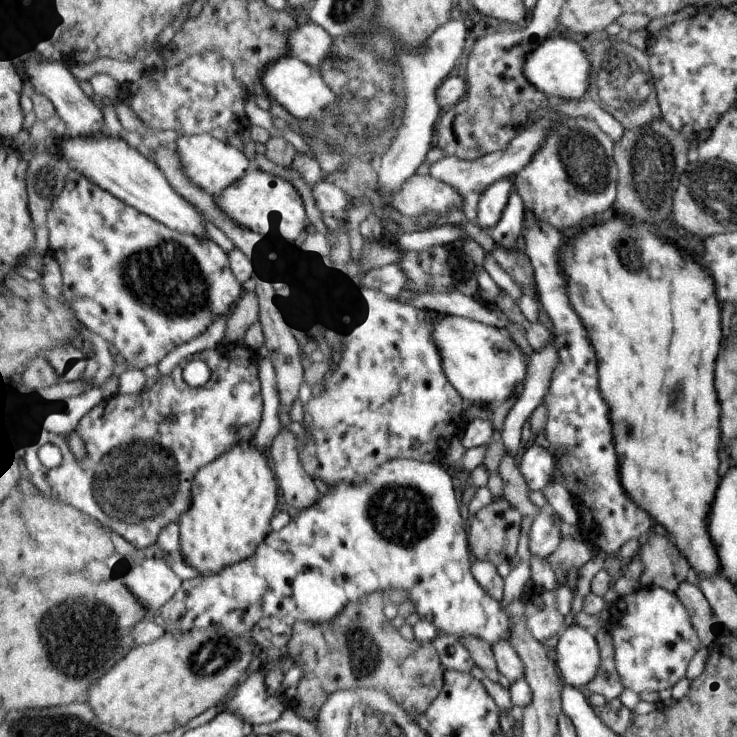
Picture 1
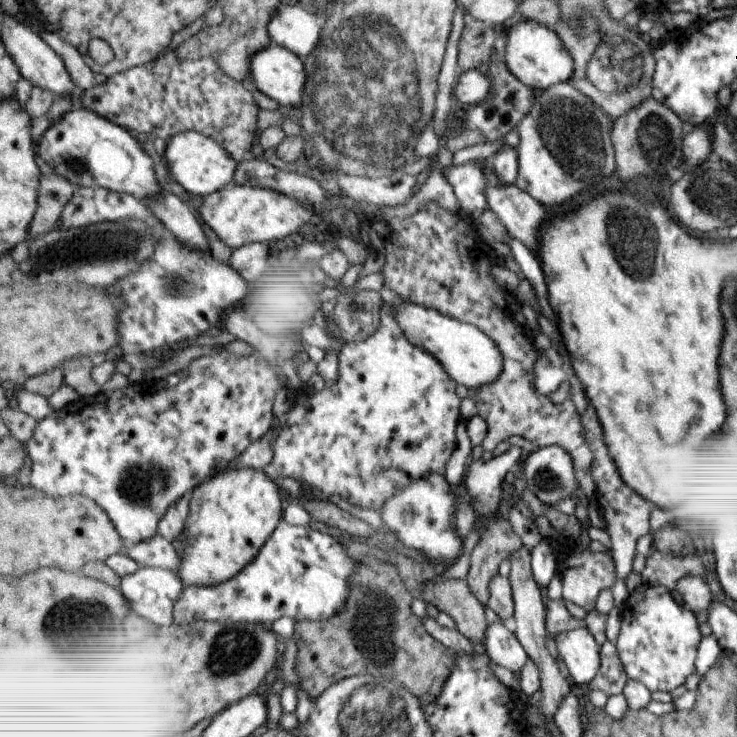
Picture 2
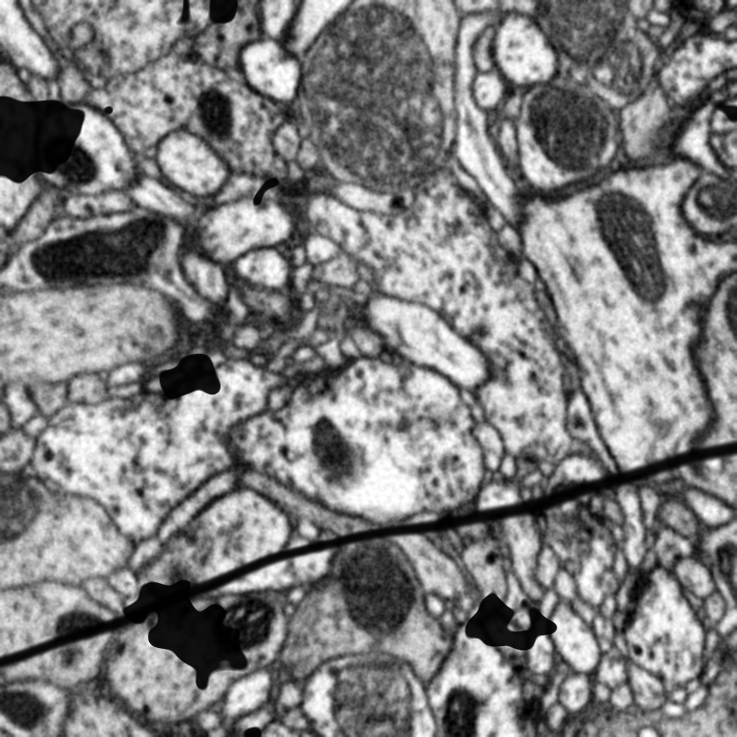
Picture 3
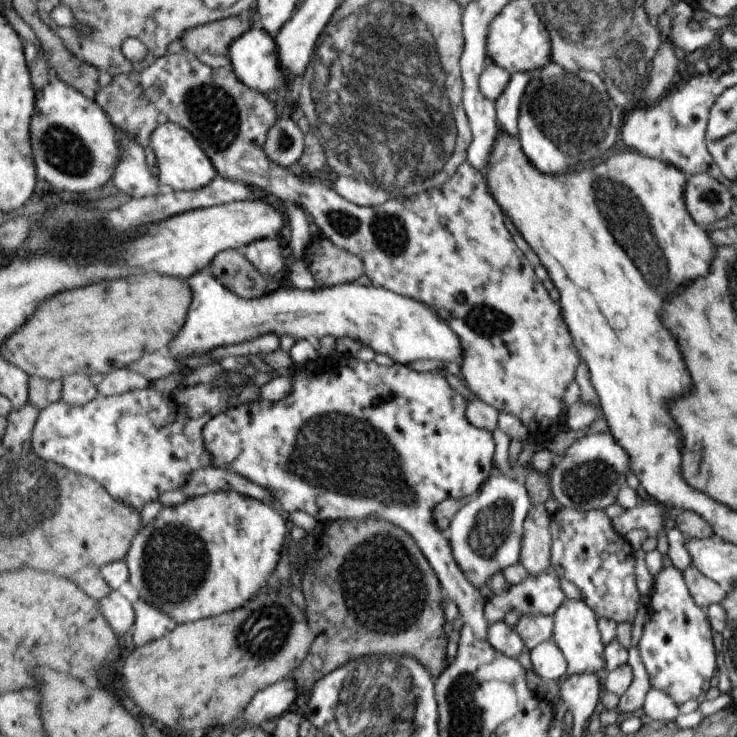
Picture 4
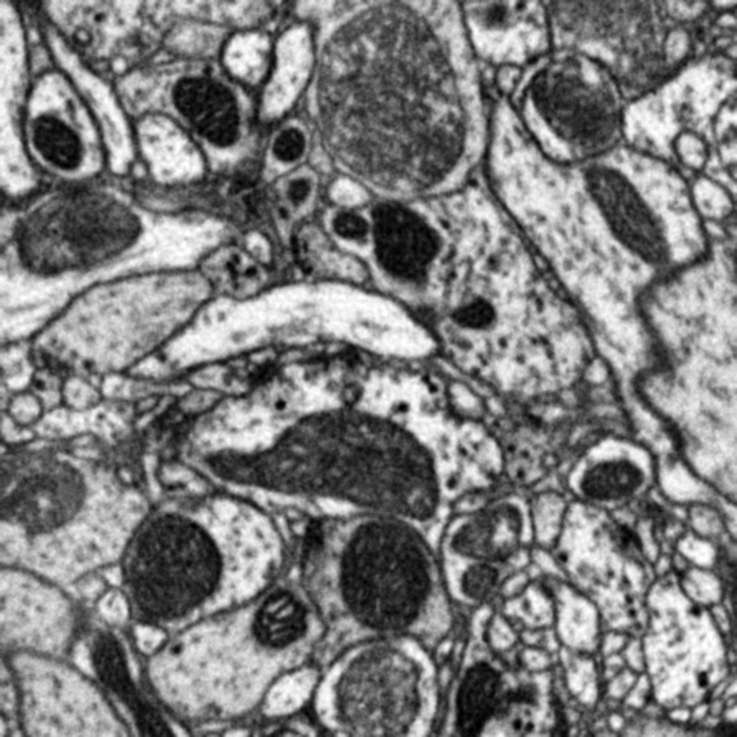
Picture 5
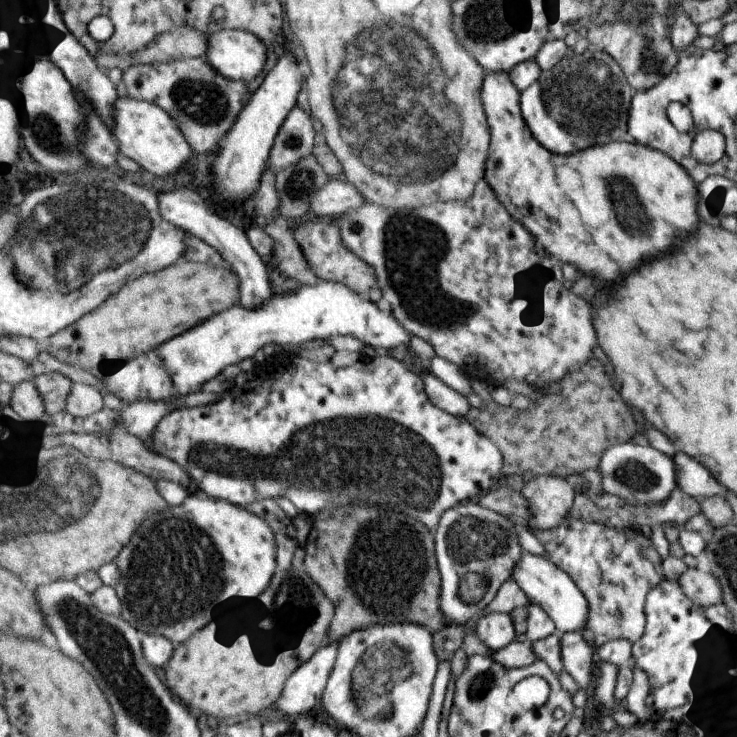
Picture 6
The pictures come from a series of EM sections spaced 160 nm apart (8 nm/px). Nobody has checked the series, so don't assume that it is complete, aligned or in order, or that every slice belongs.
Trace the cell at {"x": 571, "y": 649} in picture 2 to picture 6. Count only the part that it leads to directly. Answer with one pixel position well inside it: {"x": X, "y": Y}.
{"x": 545, "y": 585}

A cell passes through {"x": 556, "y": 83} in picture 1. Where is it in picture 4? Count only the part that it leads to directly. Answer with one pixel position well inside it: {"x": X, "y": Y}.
{"x": 519, "y": 40}

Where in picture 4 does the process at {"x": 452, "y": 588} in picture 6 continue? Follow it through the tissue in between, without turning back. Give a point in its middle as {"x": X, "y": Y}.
{"x": 487, "y": 535}

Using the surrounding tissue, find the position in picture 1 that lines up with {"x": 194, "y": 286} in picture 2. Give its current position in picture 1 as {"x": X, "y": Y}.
{"x": 194, "y": 286}

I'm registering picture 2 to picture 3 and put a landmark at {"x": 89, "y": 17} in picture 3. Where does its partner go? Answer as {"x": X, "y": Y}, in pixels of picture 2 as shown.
{"x": 88, "y": 15}

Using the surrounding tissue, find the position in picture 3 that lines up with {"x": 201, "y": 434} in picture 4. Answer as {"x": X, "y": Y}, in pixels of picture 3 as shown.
{"x": 203, "y": 440}

